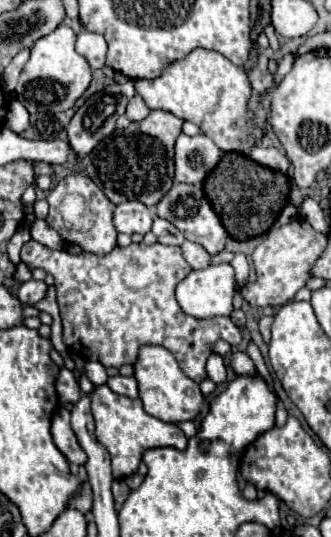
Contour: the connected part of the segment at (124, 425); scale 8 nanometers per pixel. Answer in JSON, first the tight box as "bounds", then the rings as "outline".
{"bounds":[91,384,187,478],"outline":[[[107,384],[95,388],[91,396],[91,410],[95,416],[95,426],[97,426],[95,436],[111,454],[115,478],[125,478],[129,474],[135,474],[145,450],[159,448],[159,446],[173,446],[177,450],[185,450],[187,446],[187,438],[181,432],[181,428],[177,428],[177,424],[169,424],[159,418],[153,418],[151,414],[143,410],[143,404],[139,398],[131,400],[127,396],[119,396],[111,392]]]}

